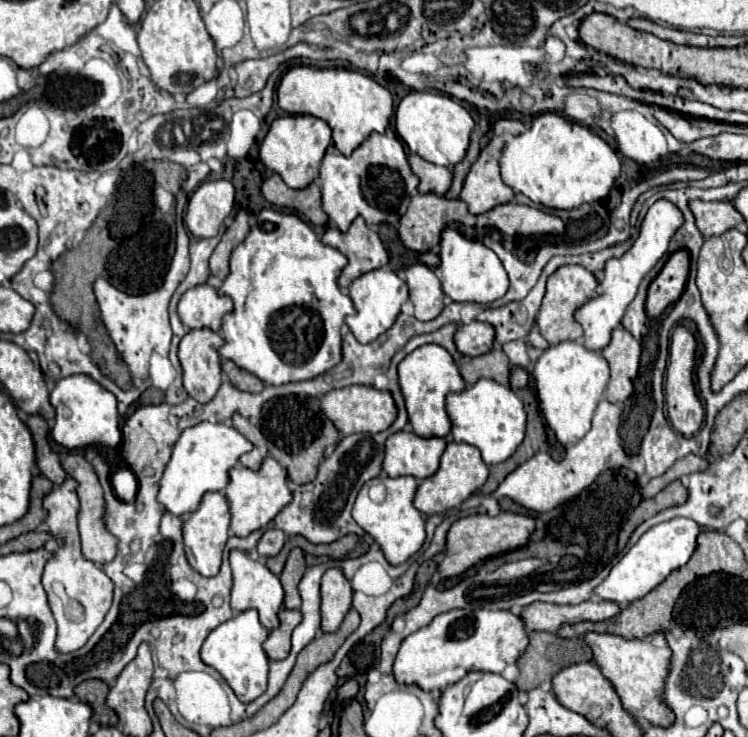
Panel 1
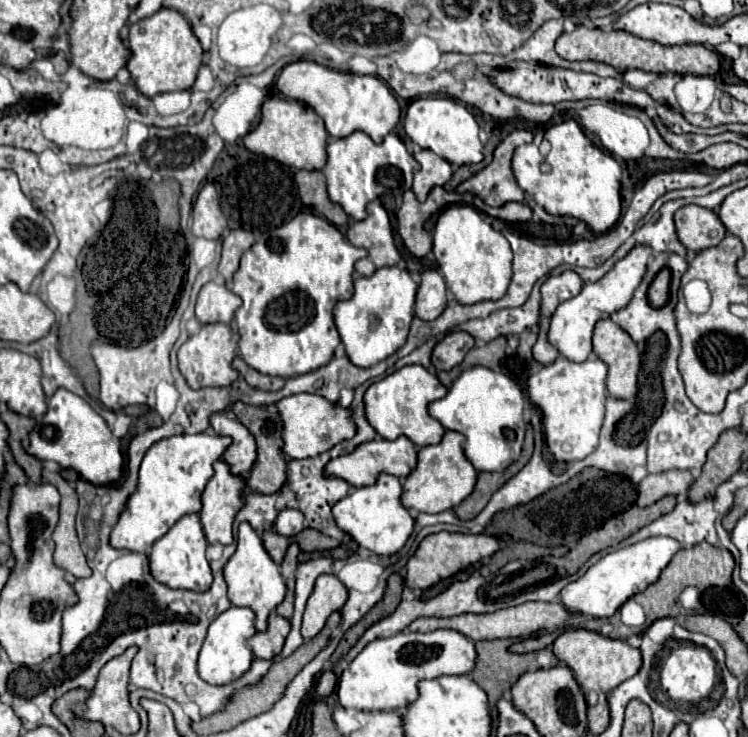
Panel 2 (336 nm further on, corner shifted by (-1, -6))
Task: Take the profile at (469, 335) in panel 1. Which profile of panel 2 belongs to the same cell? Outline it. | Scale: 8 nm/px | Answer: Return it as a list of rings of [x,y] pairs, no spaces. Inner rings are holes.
[[[452,331],[448,333],[432,351],[432,365],[436,369],[450,371],[452,367],[460,365],[464,355],[474,347],[474,337],[466,331]]]

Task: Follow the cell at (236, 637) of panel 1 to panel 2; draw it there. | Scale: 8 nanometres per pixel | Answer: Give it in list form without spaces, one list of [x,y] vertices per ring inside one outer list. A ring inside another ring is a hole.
[[[230,607],[228,611],[220,613],[208,627],[208,635],[200,649],[198,657],[198,675],[210,685],[228,685],[240,679],[252,665],[254,655],[250,651],[248,639],[256,633],[254,627],[254,613],[246,607]]]

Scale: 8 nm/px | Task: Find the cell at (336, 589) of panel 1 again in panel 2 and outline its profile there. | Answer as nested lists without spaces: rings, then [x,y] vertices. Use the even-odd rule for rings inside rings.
[[[320,575],[316,579],[314,591],[308,599],[304,621],[302,621],[302,635],[304,639],[312,639],[322,631],[326,625],[326,619],[344,607],[348,599],[348,589],[342,585],[342,581],[336,575]]]

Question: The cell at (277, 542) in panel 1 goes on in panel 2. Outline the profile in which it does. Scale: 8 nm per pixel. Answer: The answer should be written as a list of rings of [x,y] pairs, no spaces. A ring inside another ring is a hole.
[[[284,509],[274,521],[274,531],[284,537],[294,537],[304,529],[304,515],[296,509]]]

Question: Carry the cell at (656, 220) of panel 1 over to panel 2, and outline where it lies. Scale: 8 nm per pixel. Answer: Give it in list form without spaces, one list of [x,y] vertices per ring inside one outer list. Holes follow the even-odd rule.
[[[636,245],[624,259],[620,259],[602,279],[598,279],[596,283],[586,283],[582,287],[582,291],[560,303],[558,309],[552,315],[552,323],[550,323],[550,331],[548,331],[548,341],[560,351],[562,357],[570,359],[570,361],[586,361],[592,353],[592,331],[594,325],[604,317],[604,315],[612,315],[614,311],[626,307],[636,291],[636,287],[640,285],[646,267],[648,267],[648,259],[652,257],[650,247],[646,245]]]

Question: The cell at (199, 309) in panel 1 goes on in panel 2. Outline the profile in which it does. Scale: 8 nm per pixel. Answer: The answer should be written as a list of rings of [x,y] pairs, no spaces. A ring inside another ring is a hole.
[[[210,281],[206,283],[196,301],[196,319],[204,323],[230,323],[234,311],[242,305],[242,299],[228,291],[224,285]]]

